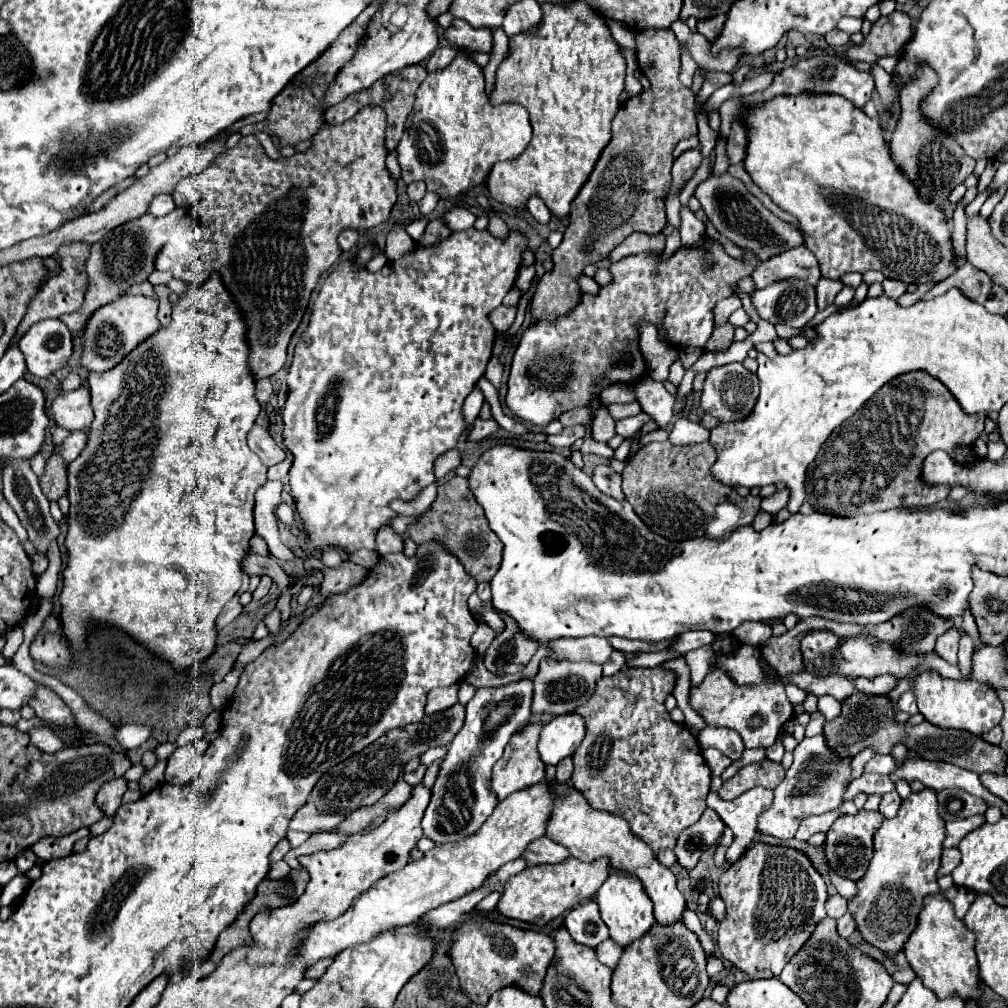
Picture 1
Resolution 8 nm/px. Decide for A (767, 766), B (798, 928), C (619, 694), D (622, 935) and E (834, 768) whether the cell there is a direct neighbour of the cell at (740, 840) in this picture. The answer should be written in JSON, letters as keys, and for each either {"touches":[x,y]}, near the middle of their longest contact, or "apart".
{"A":{"touches":[743,792]},"B":{"touches":[745,852]},"C":{"touches":[705,798]},"D":"apart","E":{"touches":[765,811]}}

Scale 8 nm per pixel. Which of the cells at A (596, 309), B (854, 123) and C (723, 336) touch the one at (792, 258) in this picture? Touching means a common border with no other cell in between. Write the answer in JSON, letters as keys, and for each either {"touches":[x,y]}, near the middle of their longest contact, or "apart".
{"A":{"touches":[755,268]},"B":{"touches":[816,257]},"C":"apart"}

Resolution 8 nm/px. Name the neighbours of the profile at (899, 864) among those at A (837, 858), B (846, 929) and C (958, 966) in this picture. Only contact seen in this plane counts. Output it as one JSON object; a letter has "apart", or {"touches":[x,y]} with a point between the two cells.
{"A":{"touches":[873,850]},"B":{"touches":[854,918]},"C":{"touches":[918,915]}}

